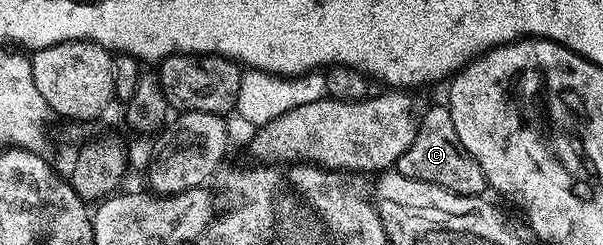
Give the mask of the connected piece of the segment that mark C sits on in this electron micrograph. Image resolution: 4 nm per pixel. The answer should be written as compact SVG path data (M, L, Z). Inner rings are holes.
M445 103L421 113L416 138L412 138L412 146L408 146L408 150L404 150L398 159L396 170L408 178L432 182L461 196L482 196L488 188L484 170L480 170L480 162L476 162L476 158L464 150L464 142L460 142L460 134L456 134L456 125L452 122L452 114Z

